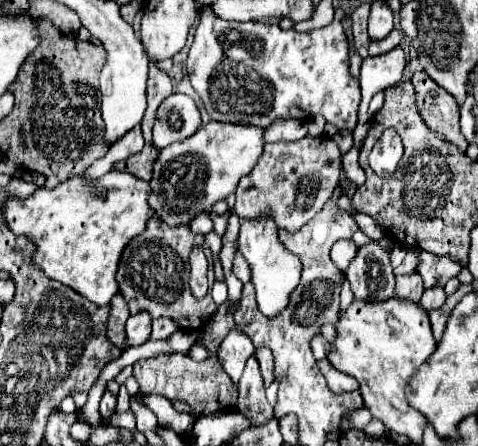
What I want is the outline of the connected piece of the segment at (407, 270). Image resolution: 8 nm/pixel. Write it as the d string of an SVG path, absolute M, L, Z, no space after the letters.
M408 248L404 262L402 262L398 268L394 268L394 274L396 274L396 276L400 276L400 274L414 274L414 272L416 272L416 266L418 266L418 254L420 254L418 248L416 248L416 250Z

